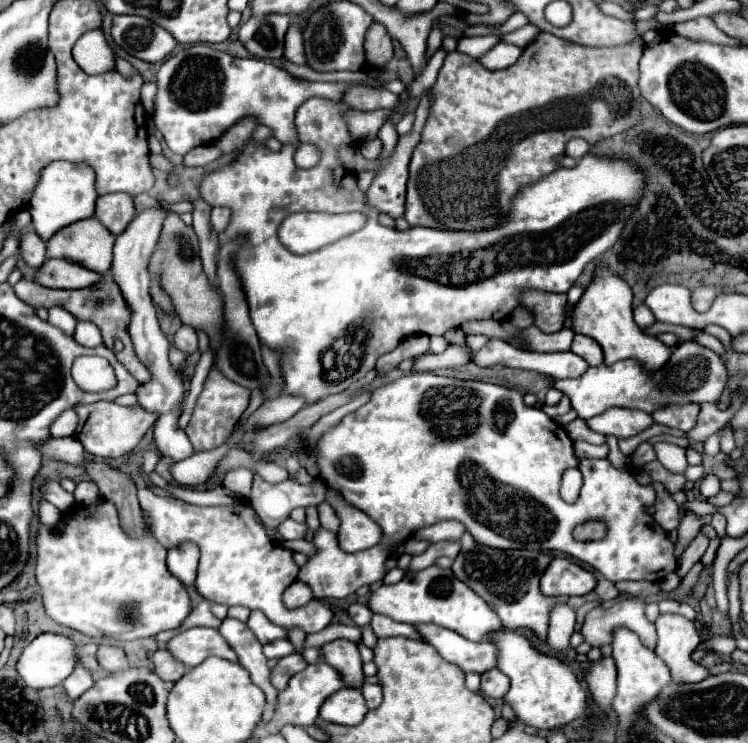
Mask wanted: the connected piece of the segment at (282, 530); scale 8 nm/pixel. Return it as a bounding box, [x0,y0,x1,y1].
[275,519,307,539]

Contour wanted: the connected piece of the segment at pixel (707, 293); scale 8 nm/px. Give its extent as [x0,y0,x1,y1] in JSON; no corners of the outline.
[693,285,715,311]

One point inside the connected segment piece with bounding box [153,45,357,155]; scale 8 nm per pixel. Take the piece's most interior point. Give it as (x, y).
(201, 92)

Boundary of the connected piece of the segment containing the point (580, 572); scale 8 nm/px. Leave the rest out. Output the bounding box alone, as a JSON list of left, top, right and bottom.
[541,557,595,597]

